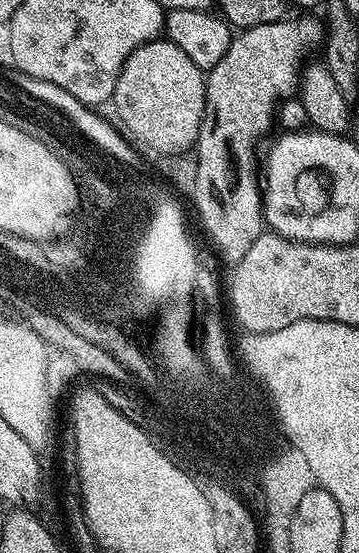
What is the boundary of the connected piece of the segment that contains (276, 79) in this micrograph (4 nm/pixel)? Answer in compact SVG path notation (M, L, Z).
M295 16L299 17L292 21L284 19L238 30L231 38L229 51L221 55L221 63L214 65L206 74L205 111L199 128L199 140L195 142L193 150L195 173L205 177L206 183L195 191L195 209L199 212L202 230L212 229L215 235L223 239L226 252L233 254L233 267L240 263L249 247L253 247L253 243L265 231L261 161L258 156L255 158L255 148L259 140L270 131L271 123L273 127L277 106L300 88L301 74L311 49L318 50L325 41L325 25L318 16Z

